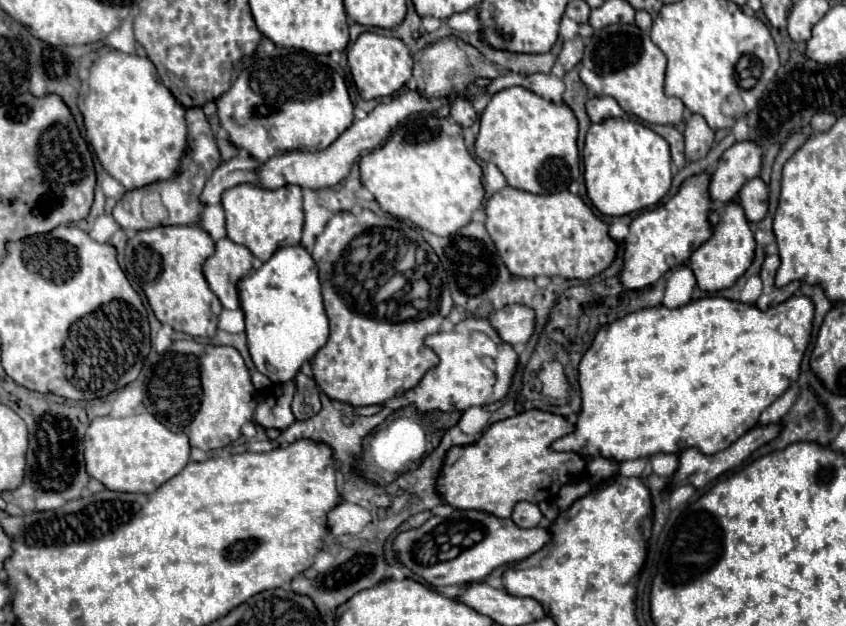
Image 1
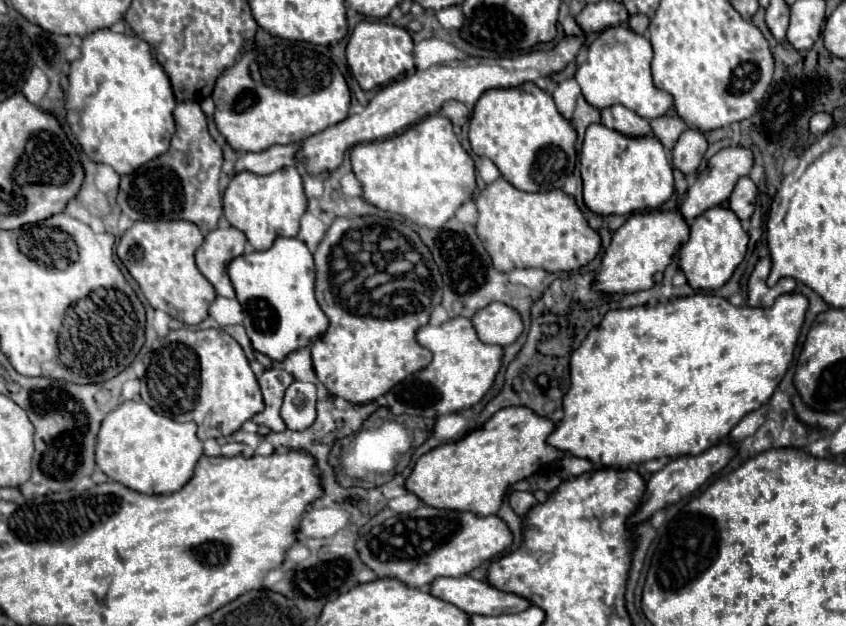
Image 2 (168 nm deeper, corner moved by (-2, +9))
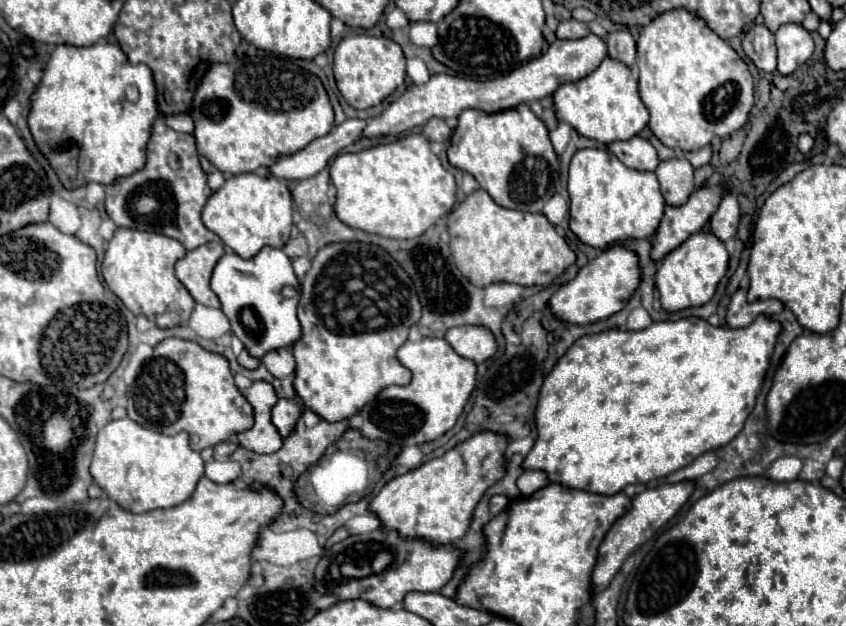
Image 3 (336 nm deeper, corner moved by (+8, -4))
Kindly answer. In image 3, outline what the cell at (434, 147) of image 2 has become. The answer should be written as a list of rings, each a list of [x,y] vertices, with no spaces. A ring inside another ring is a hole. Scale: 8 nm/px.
[[[422,133],[358,153],[340,153],[330,167],[330,177],[338,189],[334,205],[338,219],[366,233],[394,239],[420,237],[456,205],[456,179],[442,167]]]

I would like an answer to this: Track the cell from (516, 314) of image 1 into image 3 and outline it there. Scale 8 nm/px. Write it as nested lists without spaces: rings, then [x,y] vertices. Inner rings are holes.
[[[460,325],[448,329],[444,337],[458,355],[472,359],[474,363],[482,363],[496,355],[498,343],[490,329],[484,329],[480,325]]]

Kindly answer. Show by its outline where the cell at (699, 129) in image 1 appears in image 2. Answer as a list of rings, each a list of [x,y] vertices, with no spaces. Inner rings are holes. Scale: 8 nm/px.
[[[688,128],[676,142],[674,150],[672,150],[672,166],[676,170],[680,170],[682,174],[690,176],[698,170],[702,158],[704,158],[704,152],[708,148],[708,142],[706,142],[706,136],[698,130],[692,130]]]

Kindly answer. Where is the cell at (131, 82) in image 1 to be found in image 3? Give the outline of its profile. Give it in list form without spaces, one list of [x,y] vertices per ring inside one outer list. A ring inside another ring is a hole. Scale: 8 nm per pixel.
[[[96,43],[90,47],[58,45],[50,55],[44,81],[32,95],[32,111],[28,125],[36,145],[50,161],[66,189],[76,189],[88,181],[110,185],[116,177],[128,177],[144,167],[144,153],[152,133],[152,121],[158,117],[156,87],[152,71],[146,65],[132,65],[122,49],[112,43]]]

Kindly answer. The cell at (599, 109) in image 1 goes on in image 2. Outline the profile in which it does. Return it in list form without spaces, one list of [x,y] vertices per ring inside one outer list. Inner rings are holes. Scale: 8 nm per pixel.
[[[612,106],[612,108],[606,108],[600,112],[602,114],[602,124],[606,128],[612,128],[624,136],[630,136],[630,138],[644,138],[644,136],[650,136],[652,134],[652,128],[650,128],[650,122],[646,118],[640,118],[638,114],[630,112],[628,108],[624,106]]]

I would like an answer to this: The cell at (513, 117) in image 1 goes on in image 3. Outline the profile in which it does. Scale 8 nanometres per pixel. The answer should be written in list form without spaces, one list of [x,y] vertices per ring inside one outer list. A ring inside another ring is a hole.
[[[526,103],[498,113],[478,109],[462,111],[448,149],[448,161],[474,175],[480,187],[486,189],[498,205],[530,213],[542,211],[560,179],[560,163],[550,143],[548,129]]]

